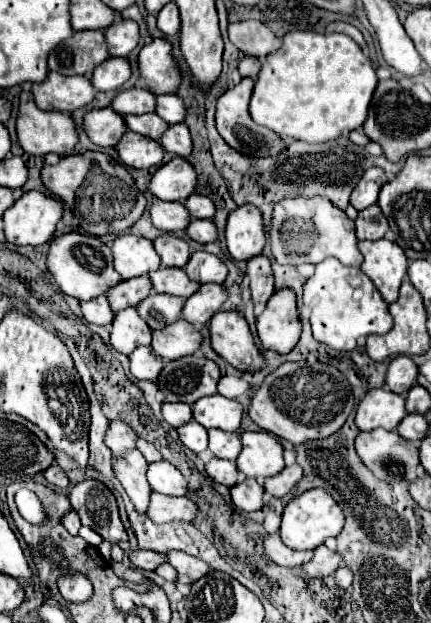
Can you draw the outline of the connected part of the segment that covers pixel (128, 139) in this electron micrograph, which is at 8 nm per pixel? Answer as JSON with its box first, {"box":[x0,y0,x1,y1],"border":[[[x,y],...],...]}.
{"box":[115,131,165,169],"border":[[[127,131],[119,139],[115,149],[117,149],[119,161],[123,165],[135,167],[135,169],[147,169],[147,167],[161,165],[161,159],[165,153],[157,141],[143,137],[139,133],[133,133],[133,131]]]}

